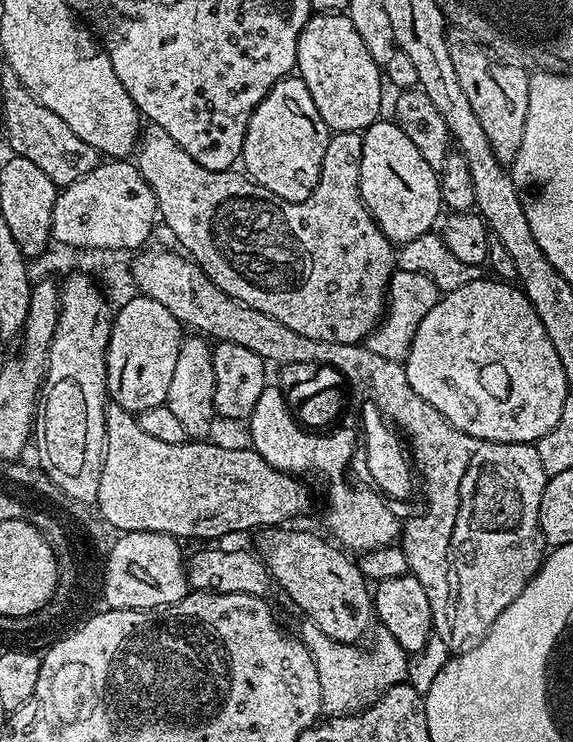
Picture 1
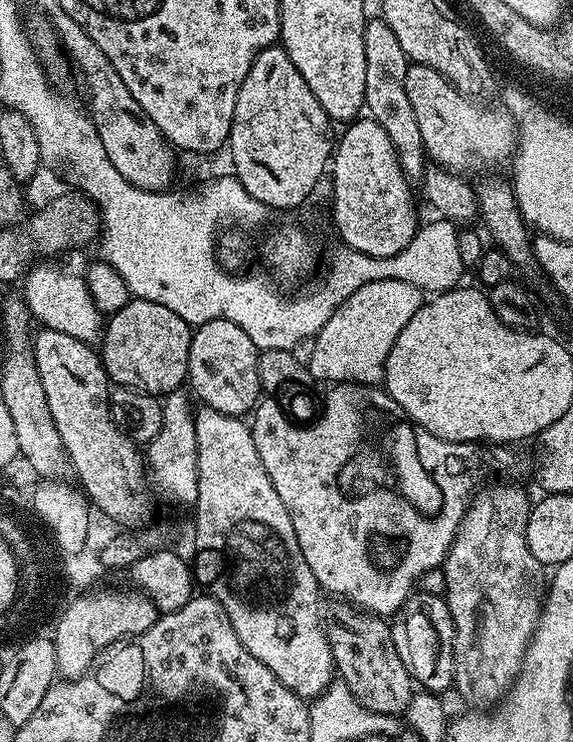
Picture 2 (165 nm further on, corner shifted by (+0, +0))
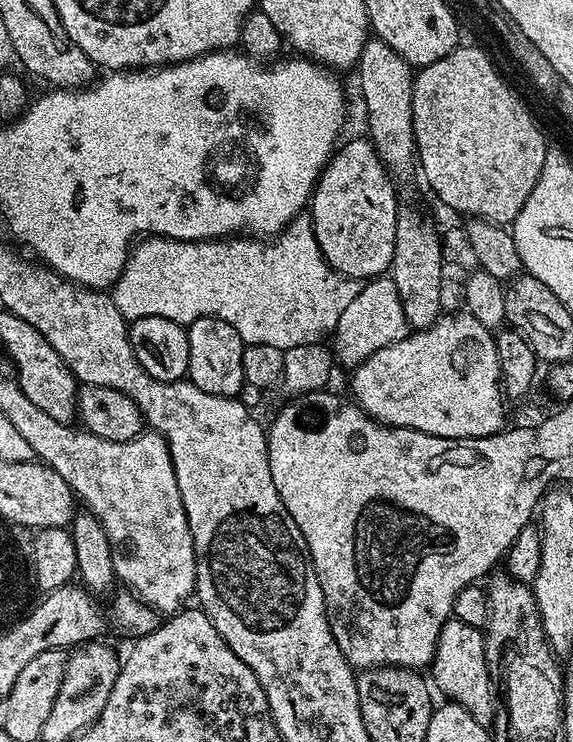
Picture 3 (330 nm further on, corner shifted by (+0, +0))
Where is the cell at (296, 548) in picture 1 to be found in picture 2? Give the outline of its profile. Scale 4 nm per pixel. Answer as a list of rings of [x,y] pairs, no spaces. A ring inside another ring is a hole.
[[[348,604],[339,605],[336,622],[327,627],[333,665],[360,705],[374,713],[401,715],[411,702],[414,681],[394,647],[391,625],[383,618]]]

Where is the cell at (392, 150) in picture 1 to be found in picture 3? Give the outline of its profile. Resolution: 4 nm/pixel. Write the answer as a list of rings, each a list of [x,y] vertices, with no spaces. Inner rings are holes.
[[[346,140],[333,152],[312,189],[310,215],[326,262],[343,276],[367,282],[391,269],[398,199],[393,179],[372,141]]]

